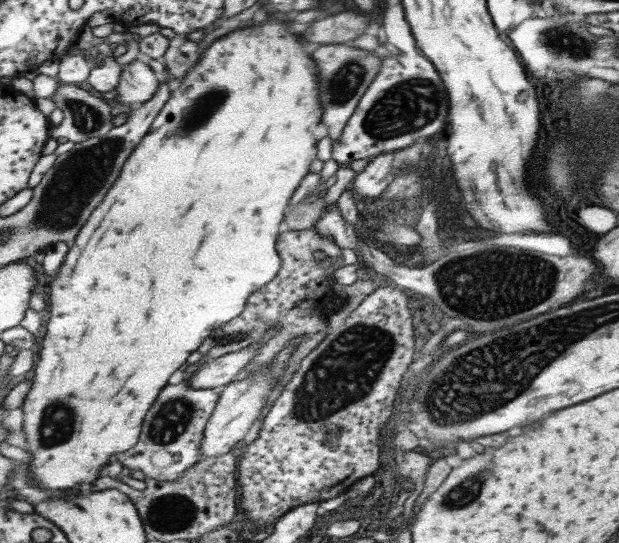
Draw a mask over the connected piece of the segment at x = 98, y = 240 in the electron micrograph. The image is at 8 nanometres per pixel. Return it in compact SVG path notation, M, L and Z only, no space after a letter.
M268 17L262 23L238 29L218 39L208 47L200 63L180 79L168 104L154 120L153 127L132 155L126 160L120 178L106 194L106 201L92 213L86 229L76 237L74 247L68 252L58 275L49 284L50 318L37 365L32 372L33 386L22 407L23 426L28 451L33 459L26 463L30 473L41 488L52 493L62 489L78 487L82 493L92 493L93 483L98 479L102 467L110 463L114 455L130 451L140 441L144 417L154 405L160 391L168 385L170 377L188 361L188 357L202 347L202 343L213 337L224 324L237 319L245 311L250 296L265 288L281 272L283 259L278 251L280 223L285 222L288 205L298 186L310 174L310 167L318 157L318 139L314 135L323 123L324 109L320 103L320 77L318 63L304 51L304 43L298 35L290 33L282 19Z

